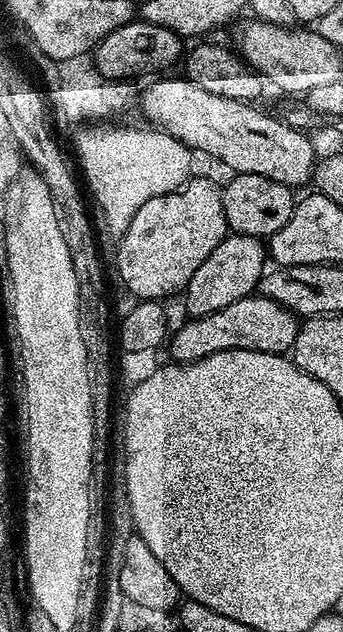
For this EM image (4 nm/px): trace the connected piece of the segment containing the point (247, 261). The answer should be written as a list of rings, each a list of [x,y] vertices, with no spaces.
[[[230,233],[198,267],[184,290],[184,307],[187,316],[205,317],[214,311],[236,303],[238,299],[251,296],[260,284],[268,263],[265,244],[256,237]]]

